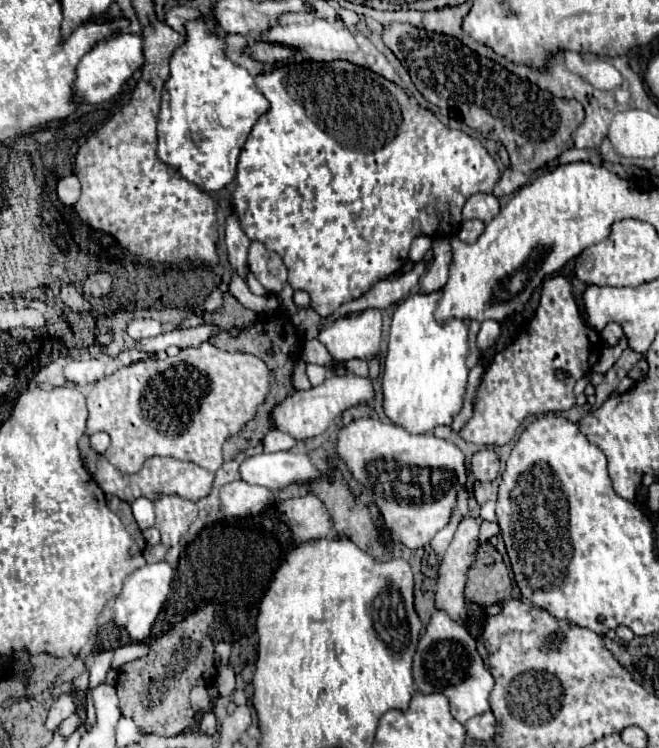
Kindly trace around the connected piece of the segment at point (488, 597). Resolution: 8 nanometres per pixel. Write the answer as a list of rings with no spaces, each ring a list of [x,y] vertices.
[[[481,545],[475,563],[467,573],[465,599],[481,607],[491,607],[509,595],[511,579],[501,555],[491,545]]]

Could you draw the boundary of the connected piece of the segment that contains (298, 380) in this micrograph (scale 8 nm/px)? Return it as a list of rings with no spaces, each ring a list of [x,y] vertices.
[[[299,359],[294,366],[292,373],[292,383],[296,390],[307,390],[311,388],[311,383],[306,374],[307,364]]]

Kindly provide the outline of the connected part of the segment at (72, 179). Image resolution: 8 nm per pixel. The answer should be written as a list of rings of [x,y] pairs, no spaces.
[[[75,175],[63,177],[57,183],[57,197],[65,207],[73,207],[79,199],[79,193],[81,193],[81,185],[79,185],[79,179]]]

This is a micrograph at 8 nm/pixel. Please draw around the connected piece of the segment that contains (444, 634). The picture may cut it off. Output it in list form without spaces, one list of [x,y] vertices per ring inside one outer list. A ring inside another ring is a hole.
[[[437,609],[431,615],[425,633],[419,639],[417,653],[413,657],[413,681],[417,693],[445,695],[451,701],[451,715],[459,723],[465,723],[467,719],[489,709],[493,677],[483,665],[475,639],[467,633],[467,629],[461,623],[453,621],[453,617],[449,617],[449,613],[445,613],[443,609]]]

